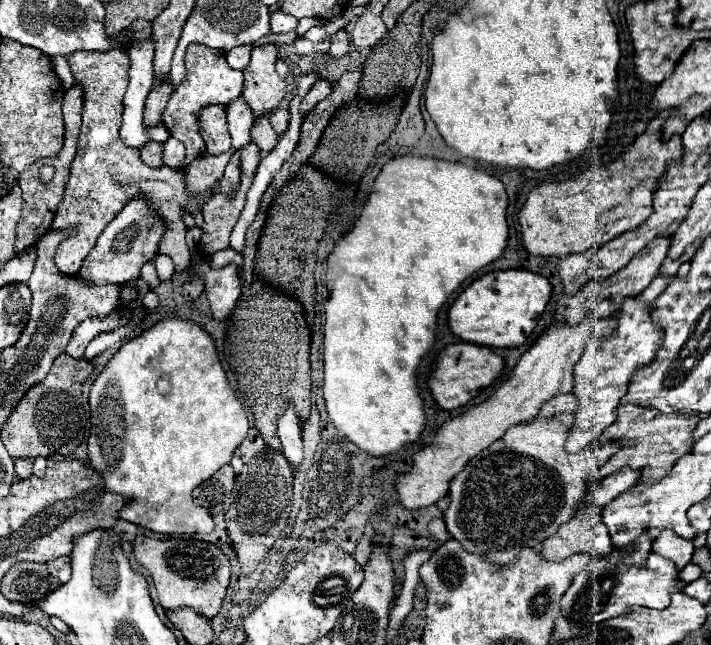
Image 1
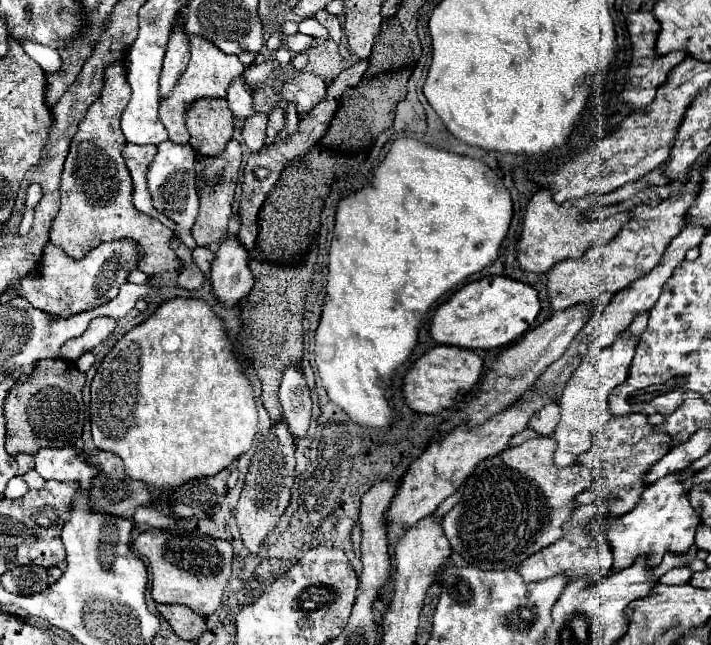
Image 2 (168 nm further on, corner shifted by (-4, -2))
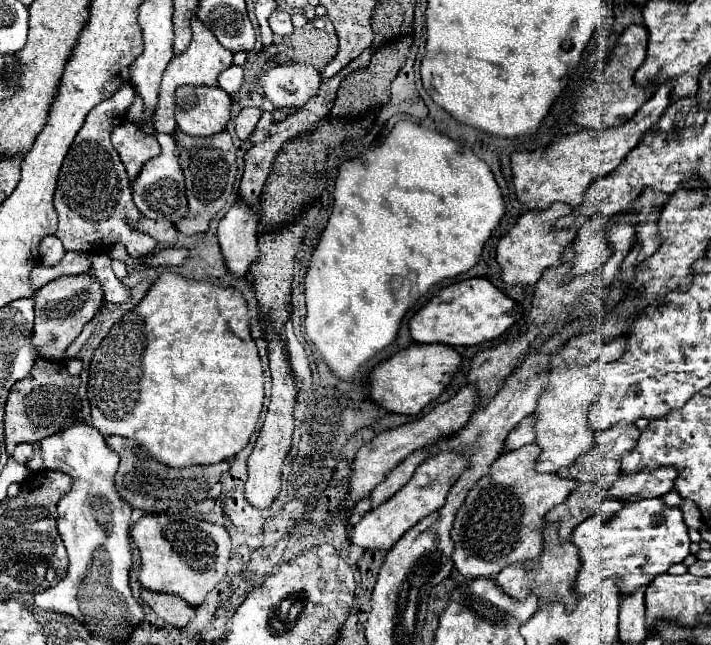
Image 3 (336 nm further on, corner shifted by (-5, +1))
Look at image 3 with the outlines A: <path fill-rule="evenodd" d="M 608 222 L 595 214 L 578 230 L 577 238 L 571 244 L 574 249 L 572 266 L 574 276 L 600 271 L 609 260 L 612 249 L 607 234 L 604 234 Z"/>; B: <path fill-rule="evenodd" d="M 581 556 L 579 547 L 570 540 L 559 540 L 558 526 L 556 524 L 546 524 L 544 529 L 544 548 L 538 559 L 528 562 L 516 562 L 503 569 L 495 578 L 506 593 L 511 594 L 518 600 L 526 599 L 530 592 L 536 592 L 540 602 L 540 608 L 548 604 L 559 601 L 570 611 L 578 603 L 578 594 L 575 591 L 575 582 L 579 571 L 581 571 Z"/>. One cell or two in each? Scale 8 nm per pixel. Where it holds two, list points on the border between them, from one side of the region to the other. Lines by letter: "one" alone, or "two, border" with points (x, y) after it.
A: one
B: one

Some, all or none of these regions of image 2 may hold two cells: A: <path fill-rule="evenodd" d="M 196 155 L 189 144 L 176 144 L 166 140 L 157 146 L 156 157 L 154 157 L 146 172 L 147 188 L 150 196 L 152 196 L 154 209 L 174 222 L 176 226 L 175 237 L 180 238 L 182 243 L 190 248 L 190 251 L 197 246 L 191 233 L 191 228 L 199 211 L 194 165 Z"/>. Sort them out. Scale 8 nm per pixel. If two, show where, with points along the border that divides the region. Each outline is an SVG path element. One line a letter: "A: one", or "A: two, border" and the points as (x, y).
A: one

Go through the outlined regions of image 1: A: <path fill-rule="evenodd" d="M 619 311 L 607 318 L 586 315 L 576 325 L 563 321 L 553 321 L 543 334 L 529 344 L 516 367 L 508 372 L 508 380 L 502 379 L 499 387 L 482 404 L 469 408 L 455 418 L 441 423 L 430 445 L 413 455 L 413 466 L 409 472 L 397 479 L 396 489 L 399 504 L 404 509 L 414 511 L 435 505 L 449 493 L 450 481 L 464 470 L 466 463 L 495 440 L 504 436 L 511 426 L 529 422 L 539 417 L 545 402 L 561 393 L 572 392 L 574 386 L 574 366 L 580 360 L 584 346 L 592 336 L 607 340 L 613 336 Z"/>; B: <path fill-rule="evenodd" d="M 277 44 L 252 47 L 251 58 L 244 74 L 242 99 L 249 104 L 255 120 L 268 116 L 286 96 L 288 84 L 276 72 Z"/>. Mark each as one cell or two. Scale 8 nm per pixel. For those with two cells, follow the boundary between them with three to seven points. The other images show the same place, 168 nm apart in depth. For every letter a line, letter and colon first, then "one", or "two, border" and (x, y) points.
A: one
B: one

